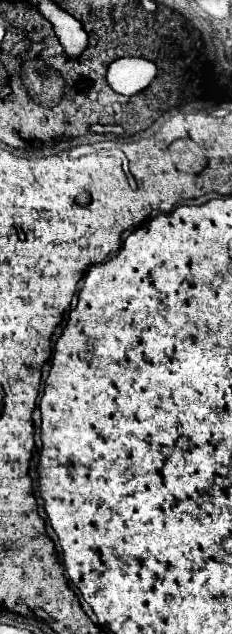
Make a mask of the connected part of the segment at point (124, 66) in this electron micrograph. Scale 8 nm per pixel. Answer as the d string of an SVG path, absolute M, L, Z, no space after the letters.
M122 57L110 63L108 83L120 95L136 95L158 77L156 63L142 57Z

